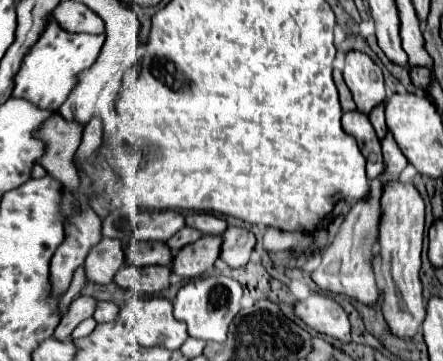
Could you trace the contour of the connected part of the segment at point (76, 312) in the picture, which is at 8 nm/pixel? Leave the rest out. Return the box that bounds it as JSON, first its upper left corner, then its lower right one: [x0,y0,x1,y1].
[53,295,97,341]

